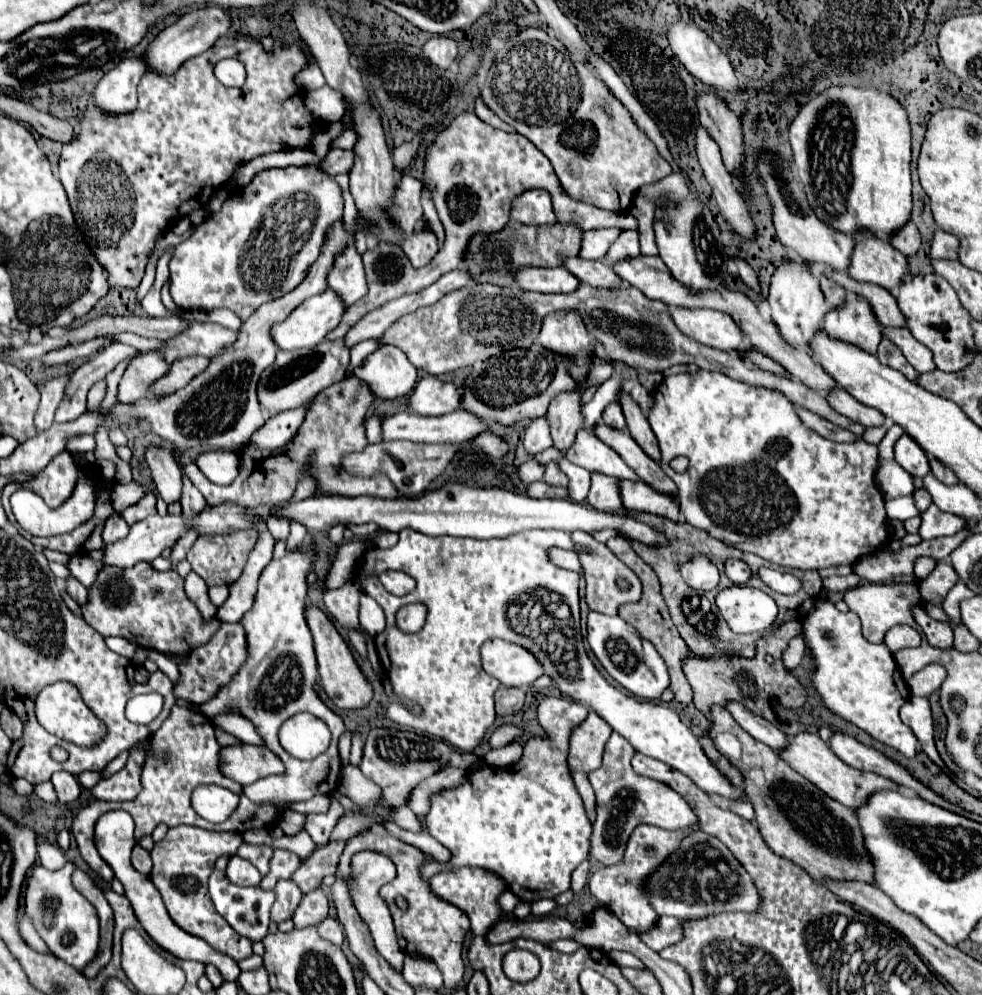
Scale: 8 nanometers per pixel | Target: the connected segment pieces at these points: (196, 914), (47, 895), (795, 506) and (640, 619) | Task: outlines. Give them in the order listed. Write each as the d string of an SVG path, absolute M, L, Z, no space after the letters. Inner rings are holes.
M176 826L170 828L164 840L156 842L150 852L154 862L150 878L160 890L170 918L188 934L200 936L212 948L226 952L238 962L252 954L252 940L236 934L234 928L214 910L208 894L208 876L214 870L214 862L224 854L236 854L240 844L242 834L238 832L210 832L198 826Z
M68 862L64 868L60 868L56 872L50 872L50 870L42 868L40 864L32 866L32 872L30 872L30 878L26 884L26 892L24 892L24 914L32 920L32 924L36 924L40 938L48 944L52 954L58 956L60 960L64 960L66 964L80 968L80 972L82 972L98 954L100 924L98 924L96 908L72 884L74 868L76 866L72 862ZM62 932L64 932L64 936L62 936ZM74 934L88 936L90 944L86 944L86 948L84 948L84 944L82 944L82 948L78 948L78 944L74 944L74 940L78 942L78 936L74 936Z
M698 370L694 374L676 374L676 376L666 376L652 392L654 404L648 412L648 422L658 438L660 450L662 450L662 470L676 482L678 486L678 500L680 500L680 512L688 524L694 528L706 530L710 536L716 540L734 546L742 552L752 552L776 566L786 566L786 568L798 568L798 570L820 570L828 566L838 566L838 564L854 564L858 558L878 550L884 546L884 540L888 540L888 528L886 528L886 510L884 510L884 496L880 490L876 490L874 484L874 468L878 460L878 448L872 444L866 444L862 440L856 440L854 444L838 444L830 442L810 428L802 424L802 420L796 414L794 404L786 400L780 392L770 392L768 388L756 388L738 380L728 378L726 374L720 372L710 372L710 370ZM684 456L688 458L688 468L686 472L678 474L670 468L670 460Z
M618 536L618 538L608 540L608 546L610 546L610 550L612 550L626 566L630 566L630 568L636 572L636 576L642 580L642 586L644 586L642 600L636 602L636 604L624 604L624 606L620 608L620 618L626 620L628 624L632 624L644 640L648 640L648 642L654 644L654 648L658 650L658 654L664 658L664 662L666 662L666 666L668 666L670 680L672 680L672 682L670 682L670 688L674 690L676 700L678 700L680 704L688 706L688 704L692 702L692 688L690 688L690 684L688 684L688 680L686 680L686 676L684 676L684 672L682 672L682 664L684 664L684 658L690 654L690 652L688 652L690 648L688 648L688 644L682 640L682 636L678 634L676 626L674 626L672 620L670 620L668 608L666 608L664 598L662 598L662 594L660 594L658 576L656 576L654 570L632 550L630 542L628 542L624 536Z

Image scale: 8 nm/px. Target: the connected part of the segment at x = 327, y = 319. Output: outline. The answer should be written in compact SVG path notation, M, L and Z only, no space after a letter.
M326 288L322 294L316 294L312 298L306 298L290 316L288 320L276 324L272 328L272 336L278 344L280 350L294 350L294 348L312 348L314 344L318 344L320 340L324 340L324 336L334 330L340 320L342 320L342 314L346 312L346 304L342 302L342 298L332 290L332 288Z

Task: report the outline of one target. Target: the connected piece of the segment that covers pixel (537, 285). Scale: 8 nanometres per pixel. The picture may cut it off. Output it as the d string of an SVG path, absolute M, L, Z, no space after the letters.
M522 266L518 268L514 282L522 290L534 290L534 292L574 292L578 288L578 278L574 278L566 268L534 268L534 266Z

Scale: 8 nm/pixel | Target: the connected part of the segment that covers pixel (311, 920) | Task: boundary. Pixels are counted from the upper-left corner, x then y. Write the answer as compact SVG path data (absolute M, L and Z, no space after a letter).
M318 888L302 896L302 902L298 904L292 920L296 928L306 928L310 924L320 924L328 916L328 898Z

